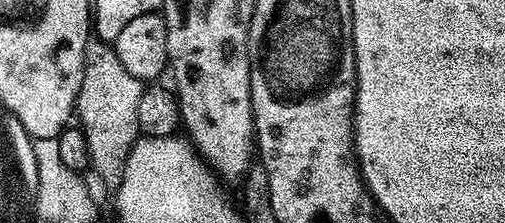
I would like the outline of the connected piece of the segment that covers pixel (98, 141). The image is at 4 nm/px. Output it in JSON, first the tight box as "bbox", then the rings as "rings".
{"bbox":[76,35,144,187],"rings":[[[91,35],[88,39],[84,47],[84,59],[84,79],[78,92],[76,121],[88,139],[93,172],[102,176],[104,184],[117,187],[122,181],[130,149],[140,137],[136,107],[140,103],[144,83],[136,79],[136,75],[128,75],[128,71],[116,59],[113,44],[97,35]]]}

